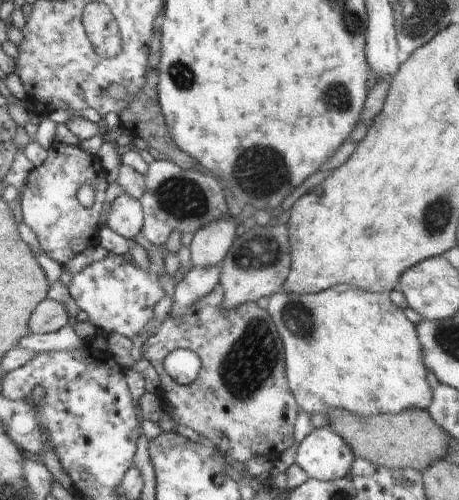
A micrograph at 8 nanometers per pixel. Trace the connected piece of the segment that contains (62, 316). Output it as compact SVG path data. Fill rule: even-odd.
M46 298L37 305L29 321L29 330L32 334L51 334L60 331L71 321L64 305Z

